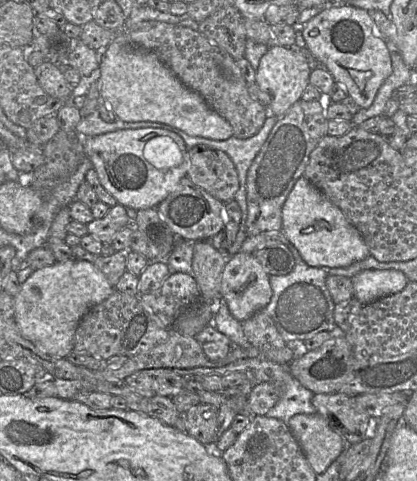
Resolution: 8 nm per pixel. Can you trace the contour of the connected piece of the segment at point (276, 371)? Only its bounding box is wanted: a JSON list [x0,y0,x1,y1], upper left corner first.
[247,360,314,423]

